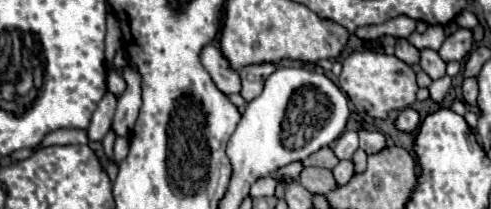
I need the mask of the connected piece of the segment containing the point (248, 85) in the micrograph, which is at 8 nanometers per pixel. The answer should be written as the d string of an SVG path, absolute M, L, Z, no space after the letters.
M259 63L259 65L247 65L243 69L239 69L239 77L243 81L243 89L241 95L245 97L245 101L251 101L253 97L257 97L263 91L263 83L265 79L275 71L277 67L273 63Z

